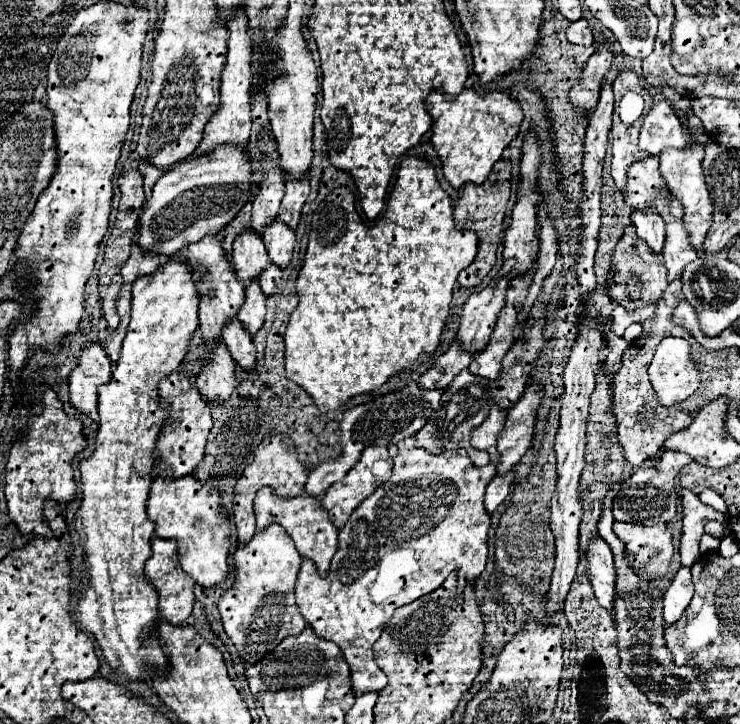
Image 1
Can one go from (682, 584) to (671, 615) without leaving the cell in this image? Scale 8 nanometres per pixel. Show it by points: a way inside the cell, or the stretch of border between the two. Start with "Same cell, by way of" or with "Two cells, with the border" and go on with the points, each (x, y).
Same cell, by way of (672, 600)

